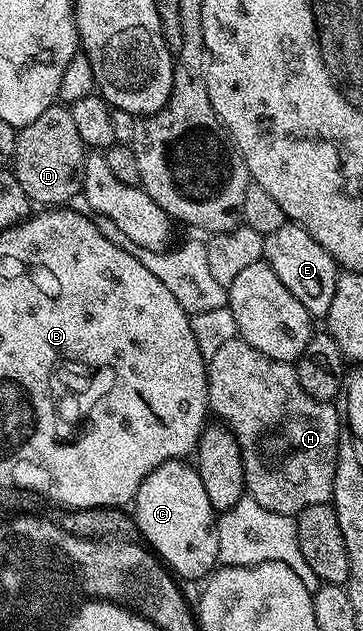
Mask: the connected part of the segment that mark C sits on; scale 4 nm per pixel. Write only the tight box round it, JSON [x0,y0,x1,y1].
[134,459,217,580]

